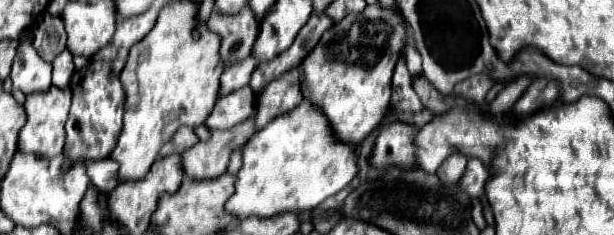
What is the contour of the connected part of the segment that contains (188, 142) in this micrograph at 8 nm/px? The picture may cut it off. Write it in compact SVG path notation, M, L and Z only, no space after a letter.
M179 128L179 130L175 132L175 138L171 138L171 142L169 142L169 150L181 154L181 152L185 152L187 148L191 148L197 140L199 140L199 138L195 136L195 132L193 132L191 128Z

